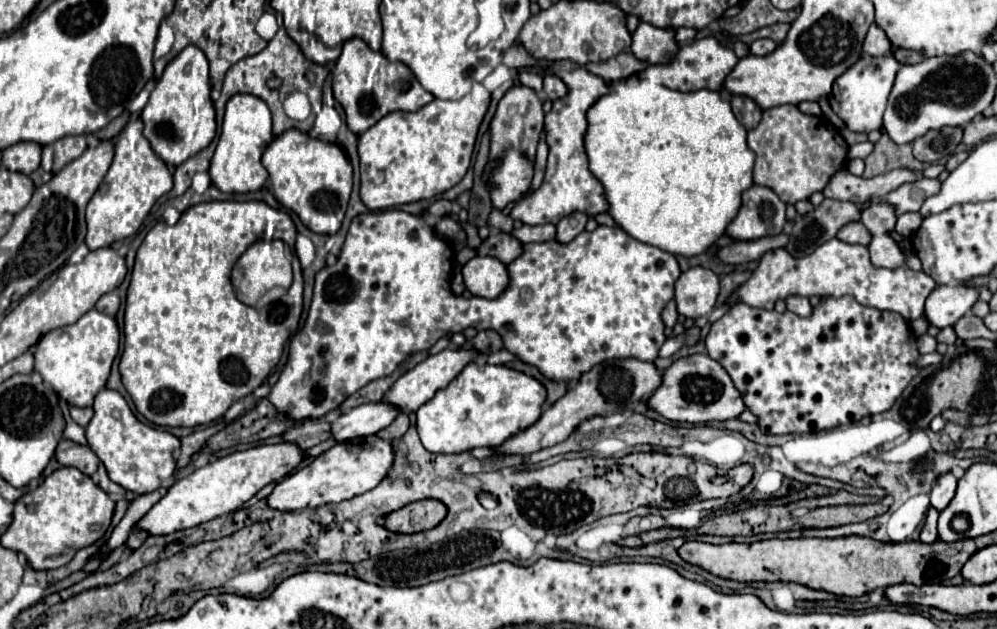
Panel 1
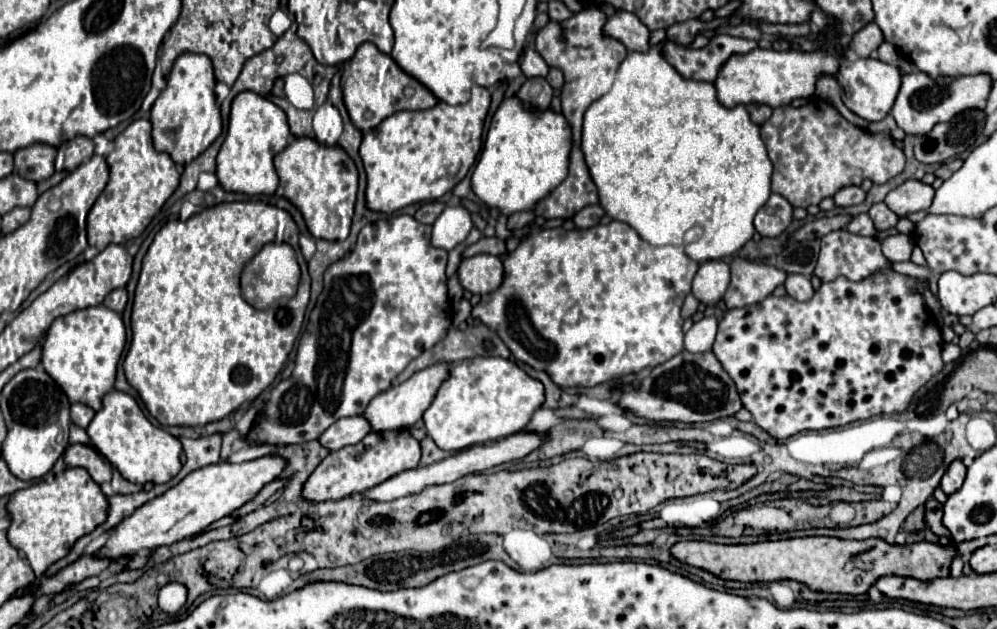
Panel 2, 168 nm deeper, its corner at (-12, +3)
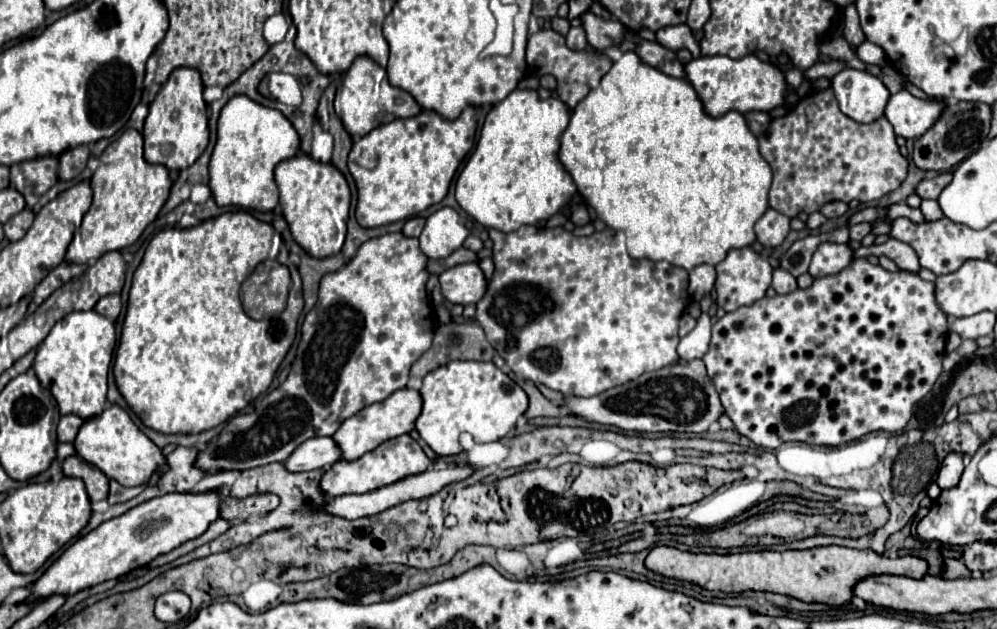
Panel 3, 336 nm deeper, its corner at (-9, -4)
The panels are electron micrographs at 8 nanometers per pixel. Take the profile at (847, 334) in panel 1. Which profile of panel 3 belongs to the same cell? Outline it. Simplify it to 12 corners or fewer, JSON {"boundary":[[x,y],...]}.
{"boundary":[[866,259],[712,325],[758,447],[900,433],[942,373],[934,283]]}

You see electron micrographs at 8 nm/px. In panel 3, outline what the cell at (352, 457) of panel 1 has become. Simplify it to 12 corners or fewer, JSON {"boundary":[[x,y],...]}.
{"boundary":[[410,435],[352,463],[334,463],[328,497],[366,493],[424,473],[430,459]]}

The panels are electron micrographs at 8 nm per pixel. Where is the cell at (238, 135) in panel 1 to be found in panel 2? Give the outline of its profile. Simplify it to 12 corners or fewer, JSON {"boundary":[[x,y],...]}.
{"boundary":[[255,92],[237,94],[217,156],[219,184],[273,194],[273,158],[287,116]]}

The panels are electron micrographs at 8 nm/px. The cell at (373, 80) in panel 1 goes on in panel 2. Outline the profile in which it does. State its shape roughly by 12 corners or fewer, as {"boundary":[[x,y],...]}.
{"boundary":[[363,42],[341,88],[361,132],[439,102],[389,54]]}

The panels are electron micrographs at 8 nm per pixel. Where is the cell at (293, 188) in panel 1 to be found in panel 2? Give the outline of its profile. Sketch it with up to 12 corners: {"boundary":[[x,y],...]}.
{"boundary":[[293,138],[275,156],[315,238],[349,236],[359,172],[337,146]]}

